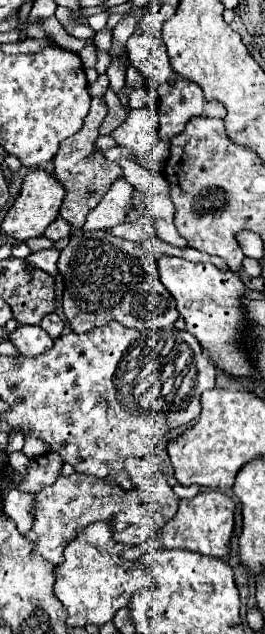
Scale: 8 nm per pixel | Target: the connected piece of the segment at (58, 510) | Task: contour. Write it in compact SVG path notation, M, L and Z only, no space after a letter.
M127 458L125 470L133 480L131 490L123 490L99 478L73 472L71 476L57 478L41 492L35 492L35 508L31 510L33 524L25 534L25 538L33 544L33 554L39 554L53 566L59 566L63 562L65 546L79 534L79 530L93 522L109 522L113 526L115 542L129 546L145 542L161 526L165 526L165 522L177 512L179 498L161 474L159 464L147 458Z

